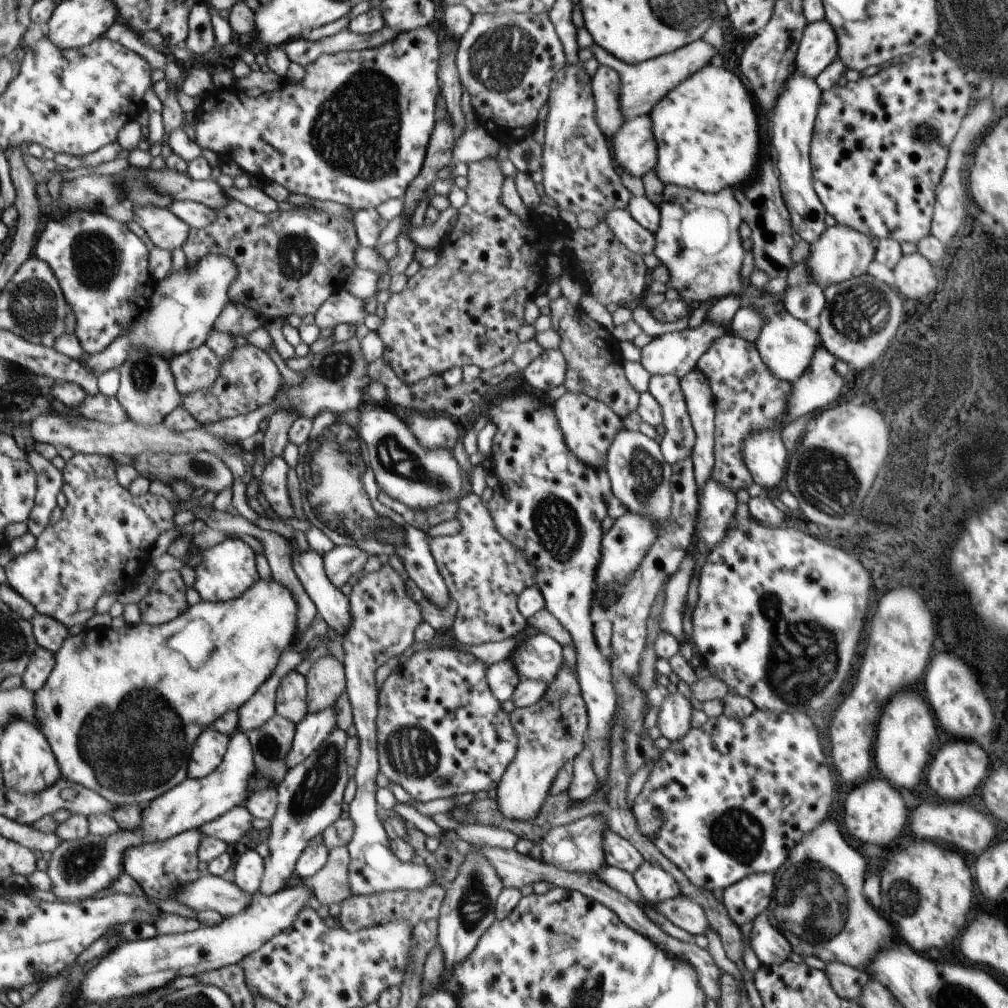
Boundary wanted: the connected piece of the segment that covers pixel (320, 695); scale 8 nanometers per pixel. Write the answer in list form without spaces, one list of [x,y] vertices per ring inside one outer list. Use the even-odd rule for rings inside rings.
[[[330,653],[314,663],[307,677],[309,714],[336,707],[347,692],[347,667]]]

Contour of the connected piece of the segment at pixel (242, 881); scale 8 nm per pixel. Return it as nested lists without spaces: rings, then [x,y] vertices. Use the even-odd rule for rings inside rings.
[[[254,850],[246,852],[235,867],[236,882],[249,893],[255,895],[261,890],[266,871],[266,858]]]

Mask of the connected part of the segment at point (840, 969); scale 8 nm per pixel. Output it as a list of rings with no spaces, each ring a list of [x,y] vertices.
[[[831,962],[826,965],[826,973],[830,976],[831,985],[840,998],[859,1002],[863,988],[870,981],[866,970],[860,970],[850,965]]]

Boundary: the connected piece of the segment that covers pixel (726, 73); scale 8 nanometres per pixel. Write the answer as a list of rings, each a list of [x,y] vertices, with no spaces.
[[[710,64],[683,80],[648,114],[654,123],[658,143],[658,162],[654,172],[665,186],[675,184],[705,193],[717,193],[722,188],[740,186],[754,172],[760,158],[760,124],[754,100],[748,88],[730,70]]]

